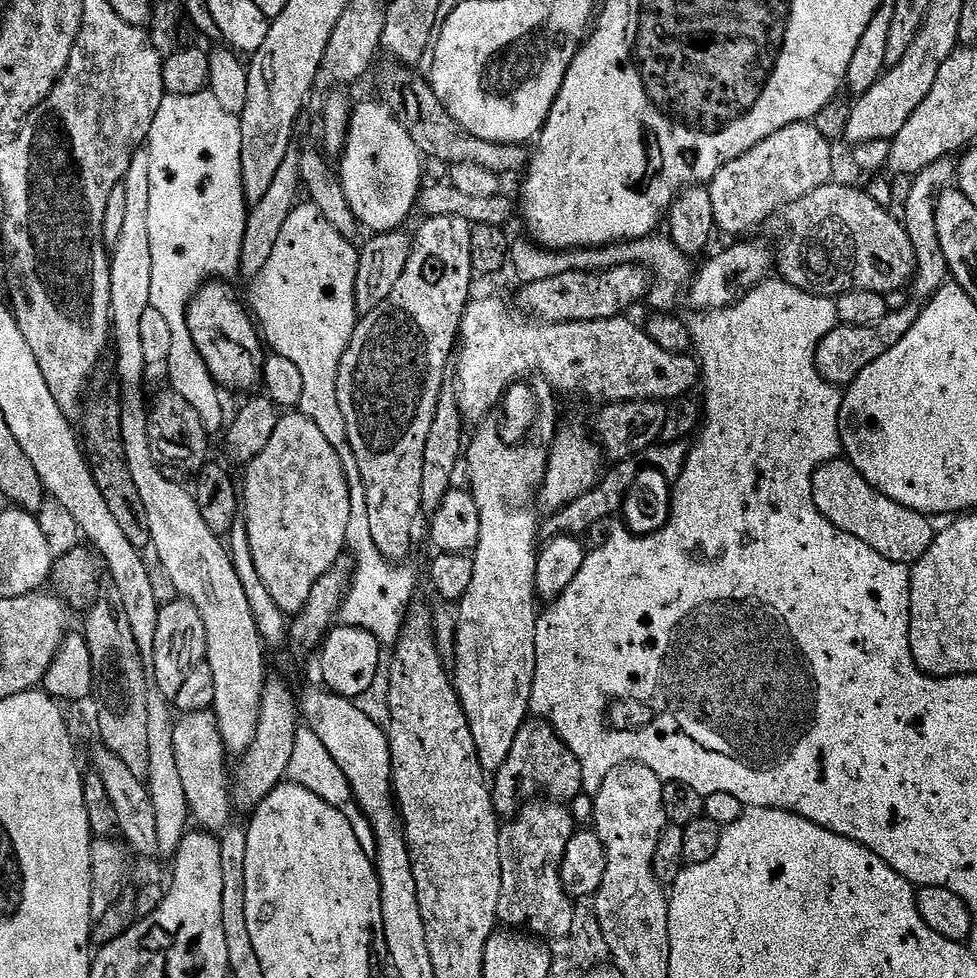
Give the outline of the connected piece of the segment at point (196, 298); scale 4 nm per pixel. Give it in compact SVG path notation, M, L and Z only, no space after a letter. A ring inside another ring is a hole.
M217 278L203 284L193 294L188 303L188 329L198 354L202 354L202 362L217 385L224 390L233 388L236 392L251 393L261 387L266 348L249 309L241 299L239 302L228 284L231 283Z

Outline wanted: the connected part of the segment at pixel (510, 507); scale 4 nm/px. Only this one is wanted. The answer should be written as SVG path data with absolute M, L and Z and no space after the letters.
M527 438L514 445L506 445L499 439L472 440L466 444L466 460L468 456L468 480L472 498L480 511L480 525L478 526L478 542L471 553L474 562L474 578L470 582L470 590L458 602L460 613L454 616L456 627L456 638L454 654L456 654L456 672L454 668L454 683L456 693L460 696L460 704L464 708L466 718L470 722L470 734L474 734L474 746L478 750L478 762L484 767L485 773L494 774L506 762L506 754L510 754L510 746L514 746L514 734L518 734L524 721L530 716L530 694L534 682L534 666L536 665L536 651L534 650L534 634L536 633L536 622L538 619L538 597L536 594L536 558L538 555L538 516L535 516L528 507L534 504L534 497L541 487L544 472L548 469L548 454L550 451L549 441L533 440Z

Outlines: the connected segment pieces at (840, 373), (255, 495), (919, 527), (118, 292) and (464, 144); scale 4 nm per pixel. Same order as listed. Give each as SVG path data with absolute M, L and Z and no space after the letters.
M919 303L904 304L901 308L893 307L886 318L882 318L882 322L874 322L874 326L840 324L830 330L830 334L822 338L816 351L816 369L820 371L822 379L833 386L852 384L854 378L858 378L858 374L862 374L862 370L870 366L870 362L878 362L878 358L882 358L886 350L894 350L894 346L898 346L898 342L902 342L902 338L910 334L910 326L914 326L914 322L920 317L920 309Z
M284 414L281 415L278 426L274 430L272 437L270 437L270 442L266 442L266 450L262 450L262 454L258 454L258 458L254 458L251 464L247 465L245 472L248 473L244 476L244 484L242 480L242 524L244 520L244 528L248 531L246 543L250 546L258 577L262 578L262 583L270 592L270 597L274 598L274 602L277 603L283 613L300 613L306 606L307 599L310 598L310 592L314 589L314 584L330 571L334 567L336 560L343 557L346 552L347 522L350 519L350 510L352 509L352 495L350 487L348 488L348 480L344 477L346 469L341 464L340 457L336 455L336 451L322 438L322 432L312 422L299 414Z
M837 458L817 468L812 475L812 501L819 512L838 530L866 542L890 562L913 565L932 545L933 521L882 494L847 459Z
M133 162L130 170L126 170L122 181L122 196L124 192L124 213L120 216L120 233L116 236L116 245L111 245L110 248L110 263L108 269L110 270L110 314L112 315L112 322L110 325L110 336L116 342L116 368L114 367L115 375L118 377L119 383L125 389L136 388L144 380L144 315L149 315L150 312L150 236L149 230L146 227L148 215L150 215L150 166L146 162Z
M392 66L380 76L379 99L391 110L396 121L410 134L414 146L421 157L441 160L444 164L476 164L484 172L517 172L523 173L528 167L530 152L527 147L518 144L498 144L486 142L472 136L438 102L438 94L434 94L431 83L424 80L408 66Z

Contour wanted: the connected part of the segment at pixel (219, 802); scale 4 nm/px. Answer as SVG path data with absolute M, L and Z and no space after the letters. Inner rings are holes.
M211 711L181 715L175 721L174 727L174 762L178 762L178 774L182 777L182 787L186 790L188 811L194 817L201 829L213 834L219 833L219 828L228 824L228 819L234 815L232 789L230 787L230 772L226 768L226 753L221 742L220 731ZM212 784L220 784L220 788L212 788Z

